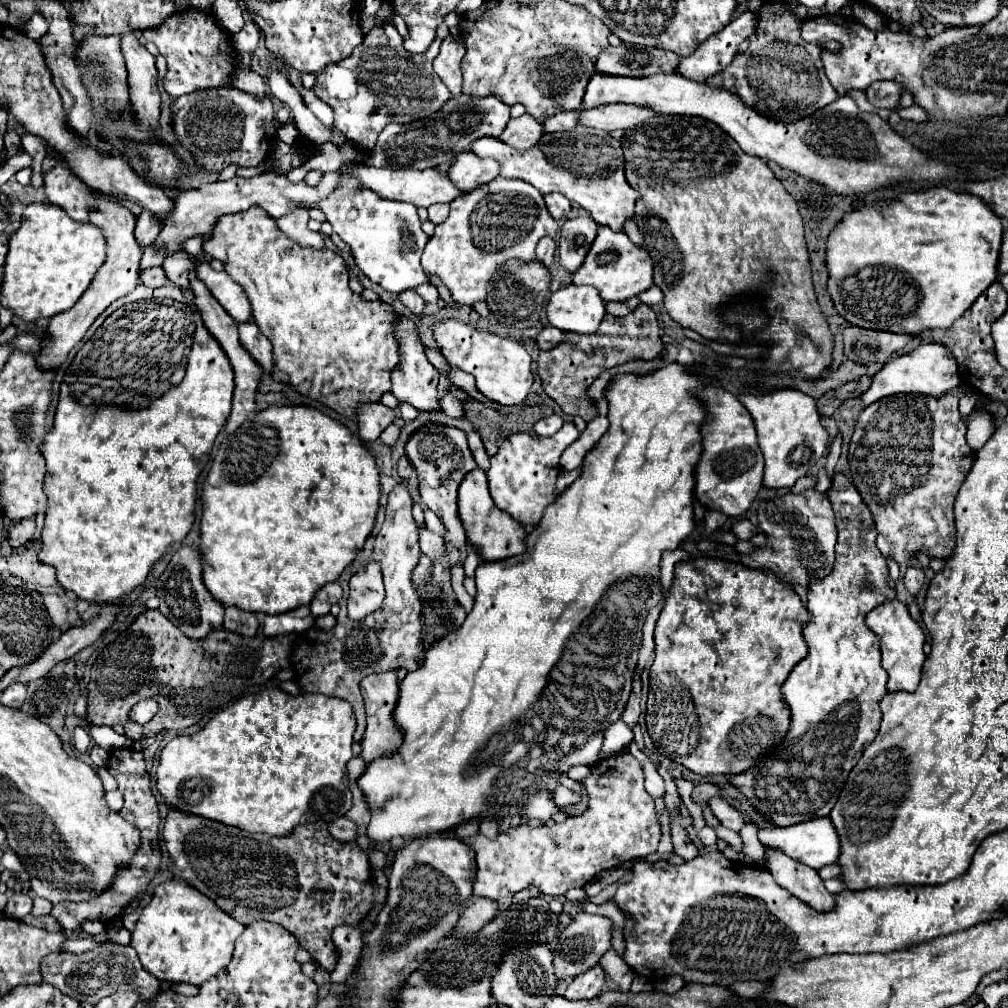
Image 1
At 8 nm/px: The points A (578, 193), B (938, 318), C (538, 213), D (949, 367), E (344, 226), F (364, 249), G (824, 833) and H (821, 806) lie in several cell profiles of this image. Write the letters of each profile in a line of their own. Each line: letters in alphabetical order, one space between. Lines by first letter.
A
B
C
D
E F
G
H

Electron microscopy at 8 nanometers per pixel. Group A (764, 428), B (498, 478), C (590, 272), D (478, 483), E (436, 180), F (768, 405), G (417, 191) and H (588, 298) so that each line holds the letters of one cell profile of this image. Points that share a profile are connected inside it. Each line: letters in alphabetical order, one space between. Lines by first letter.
A F
B
C
D
E G
H

